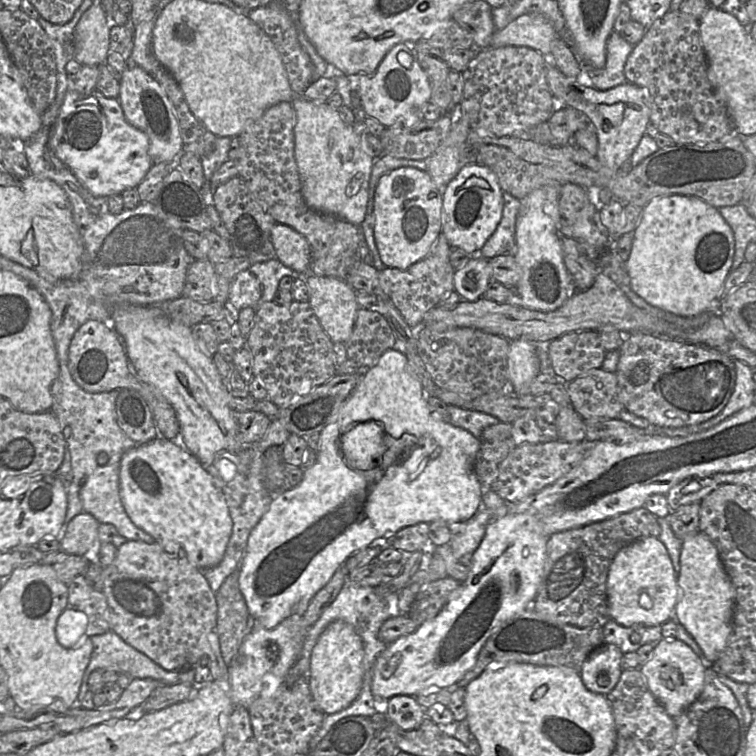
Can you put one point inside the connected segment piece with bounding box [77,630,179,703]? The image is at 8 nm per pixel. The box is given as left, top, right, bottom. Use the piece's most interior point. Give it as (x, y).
(110, 652)

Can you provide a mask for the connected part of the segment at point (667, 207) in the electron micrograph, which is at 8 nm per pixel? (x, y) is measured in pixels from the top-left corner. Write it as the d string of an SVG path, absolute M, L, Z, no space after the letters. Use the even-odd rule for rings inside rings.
M673 194L655 197L643 207L625 264L631 289L648 304L692 317L712 309L731 272L734 253L733 231L718 208L697 197Z

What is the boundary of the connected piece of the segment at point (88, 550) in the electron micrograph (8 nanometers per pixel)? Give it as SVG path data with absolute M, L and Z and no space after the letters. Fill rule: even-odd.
M81 512L67 525L60 540L60 550L72 555L91 555L98 546L99 522L89 513Z

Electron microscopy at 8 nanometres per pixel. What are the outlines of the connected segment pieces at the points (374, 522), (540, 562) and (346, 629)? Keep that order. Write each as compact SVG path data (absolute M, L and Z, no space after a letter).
M394 348L385 351L370 368L363 370L362 378L351 395L342 405L335 422L327 425L320 433L320 448L313 466L304 469L302 481L288 490L281 490L274 495L268 511L252 529L241 562L239 588L245 599L248 611L255 623L265 629L272 629L292 614L303 615L314 595L323 588L346 560L366 547L382 547L382 540L402 528L421 522L467 522L481 509L482 488L474 471L476 454L480 439L468 431L455 427L450 422L440 419L427 402L427 393L411 373L404 353Z
M506 514L492 520L474 551L468 577L448 597L442 610L417 629L387 645L372 671L371 691L375 698L388 700L396 695L416 696L421 692L454 686L473 668L478 654L492 632L502 623L525 611L535 600L543 581L548 541L540 521L532 514Z
M344 621L330 623L320 635L311 652L309 687L314 701L325 715L348 707L358 697L364 674L363 656L360 636Z

